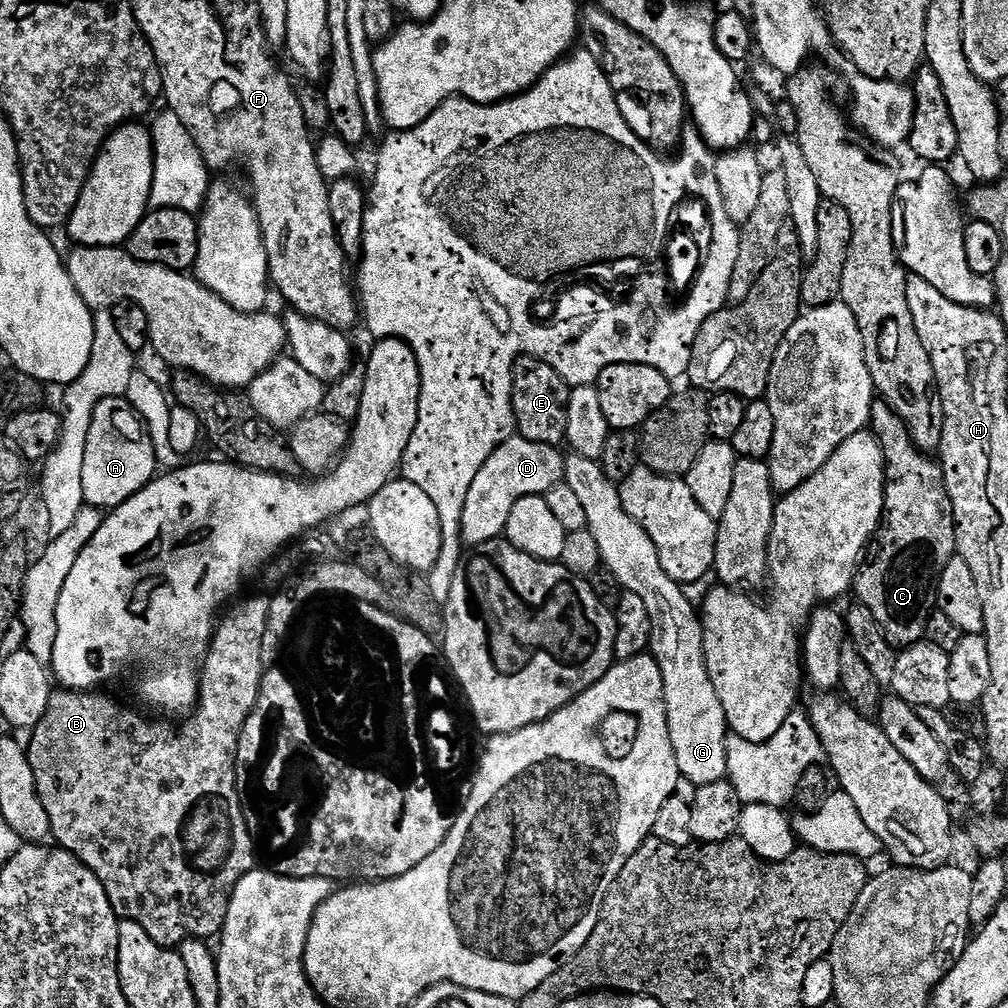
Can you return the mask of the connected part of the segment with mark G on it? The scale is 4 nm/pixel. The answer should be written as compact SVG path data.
M575 454L569 455L564 461L563 483L567 484L570 490L574 490L574 494L580 499L582 510L586 510L586 522L588 523L586 530L594 538L594 542L598 542L598 550L600 551L600 559L603 567L605 569L609 568L609 570L620 579L621 589L646 598L648 613L652 619L652 643L650 645L650 652L656 661L656 665L660 667L660 673L664 679L664 705L668 711L668 733L670 734L670 742L672 743L672 749L676 755L676 765L678 766L681 777L690 782L694 782L698 786L701 784L713 784L714 782L725 779L725 777L728 776L728 737L730 735L730 721L728 715L724 713L724 707L720 701L720 692L712 681L712 672L710 671L710 665L706 655L706 628L702 623L701 617L698 615L697 605L695 608L695 606L684 597L685 589L681 587L681 585L673 582L666 574L666 570L662 570L662 562L658 558L658 550L654 546L650 534L646 534L646 530L642 530L642 526L638 526L638 522L634 522L634 518L630 518L630 514L626 514L626 510L622 506L619 487L613 484L610 478L606 478L603 467L601 467L597 461L582 458Z

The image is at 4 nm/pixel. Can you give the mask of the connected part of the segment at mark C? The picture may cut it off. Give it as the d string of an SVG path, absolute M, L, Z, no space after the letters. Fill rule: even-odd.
M873 403L870 431L882 446L884 455L884 515L878 539L875 541L876 557L873 558L872 564L865 563L857 571L854 577L854 596L856 592L857 598L864 603L861 605L883 630L888 643L897 650L903 650L924 640L924 627L928 625L929 615L934 608L936 583L940 580L946 562L950 562L953 556L957 555L956 523L952 517L952 503L944 485L943 467L917 448L902 418L894 414L889 404Z

